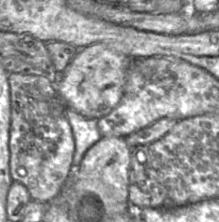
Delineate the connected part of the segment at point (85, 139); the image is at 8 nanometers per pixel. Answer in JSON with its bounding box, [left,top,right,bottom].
[65,108,102,167]

